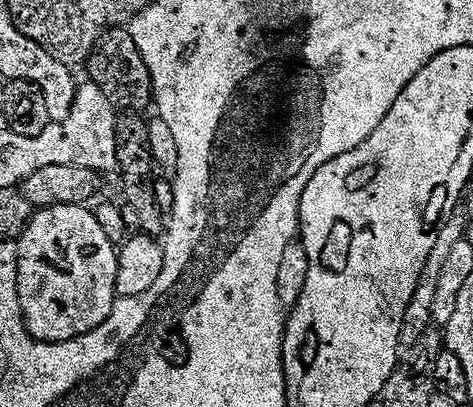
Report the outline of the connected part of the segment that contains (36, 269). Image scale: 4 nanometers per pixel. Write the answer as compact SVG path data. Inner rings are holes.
M53 203L45 205L45 208L38 210L33 215L26 227L25 232L19 239L21 269L20 276L23 278L24 288L29 289L28 294L37 303L53 303L53 327L57 330L58 336L72 337L74 335L86 335L88 331L94 331L95 328L102 325L103 321L112 314L117 299L117 273L119 270L119 249L113 246L113 239L105 232L105 227L96 214L94 216L87 208L77 203Z

